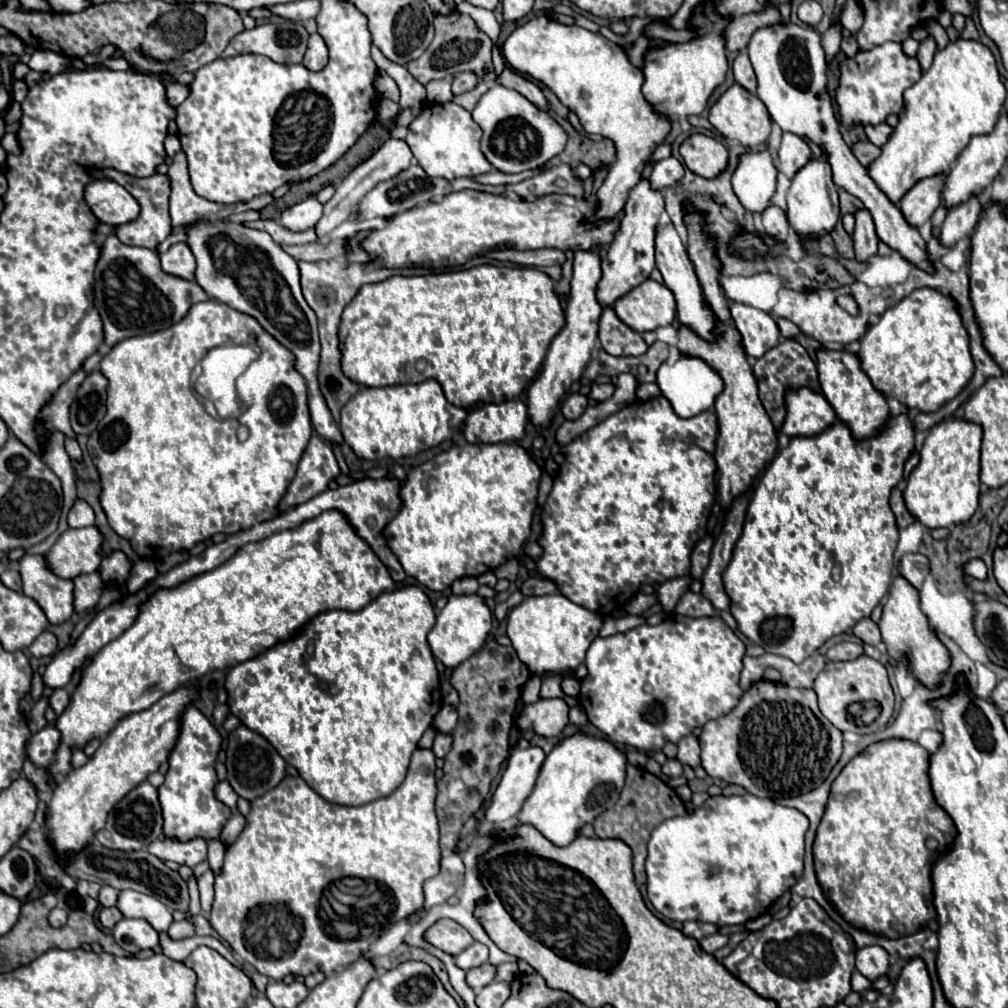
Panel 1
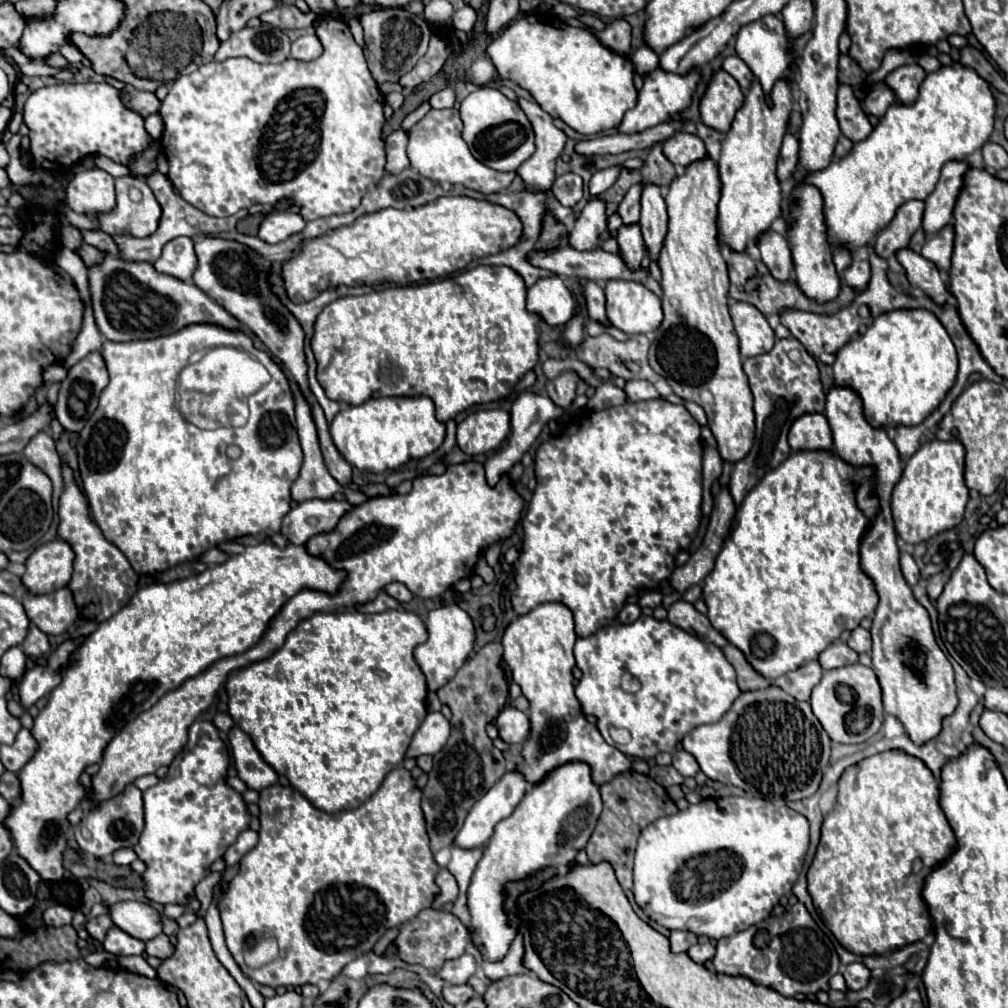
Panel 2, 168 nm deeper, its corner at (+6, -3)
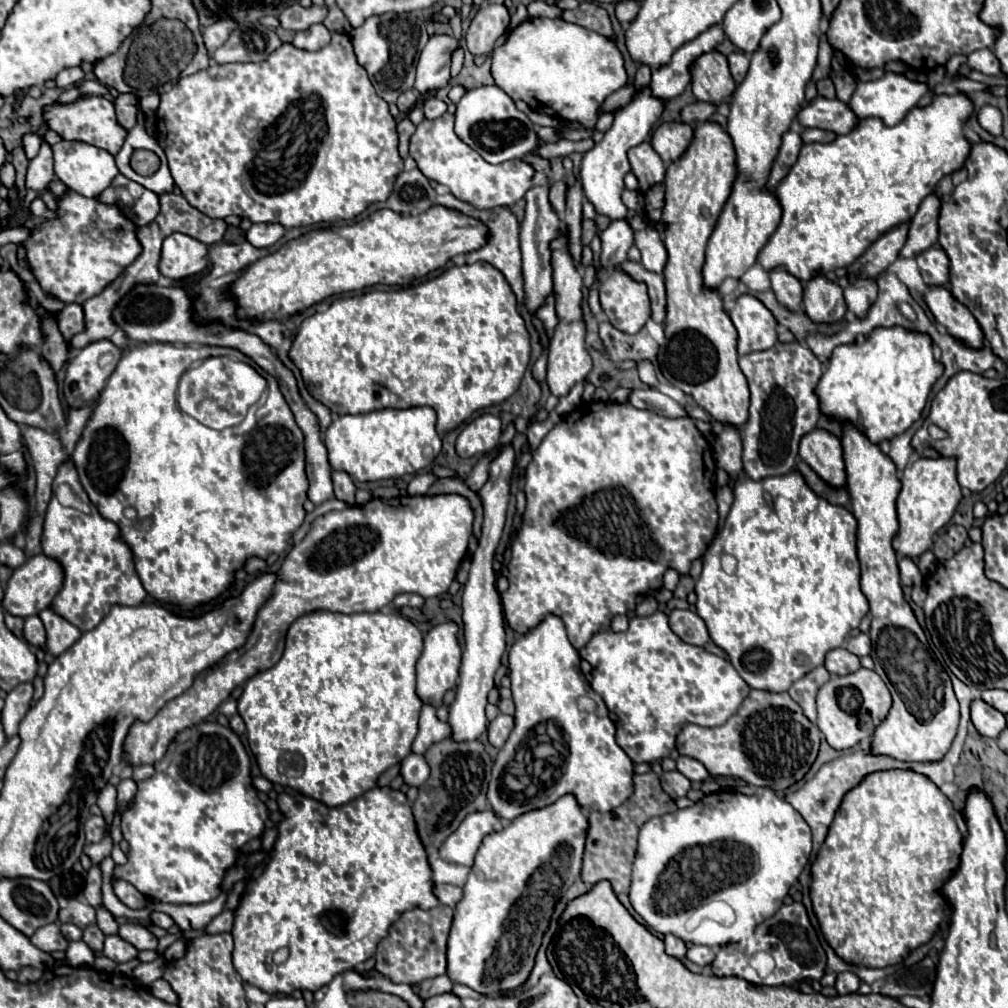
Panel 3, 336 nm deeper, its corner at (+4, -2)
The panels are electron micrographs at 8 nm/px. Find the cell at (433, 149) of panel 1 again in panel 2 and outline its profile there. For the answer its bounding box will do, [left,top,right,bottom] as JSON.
[407,108,515,194]

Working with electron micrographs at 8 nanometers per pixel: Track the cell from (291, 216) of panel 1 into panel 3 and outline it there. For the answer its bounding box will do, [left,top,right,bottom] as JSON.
[245,223,285,247]

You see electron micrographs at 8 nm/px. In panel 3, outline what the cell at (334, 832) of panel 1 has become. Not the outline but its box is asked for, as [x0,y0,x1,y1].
[233,787,437,993]

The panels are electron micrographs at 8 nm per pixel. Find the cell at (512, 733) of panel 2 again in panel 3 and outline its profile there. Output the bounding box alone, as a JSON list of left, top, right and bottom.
[487,715,513,749]

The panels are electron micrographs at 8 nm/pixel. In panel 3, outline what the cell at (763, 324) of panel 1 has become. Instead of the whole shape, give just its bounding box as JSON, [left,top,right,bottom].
[729,295,777,355]

